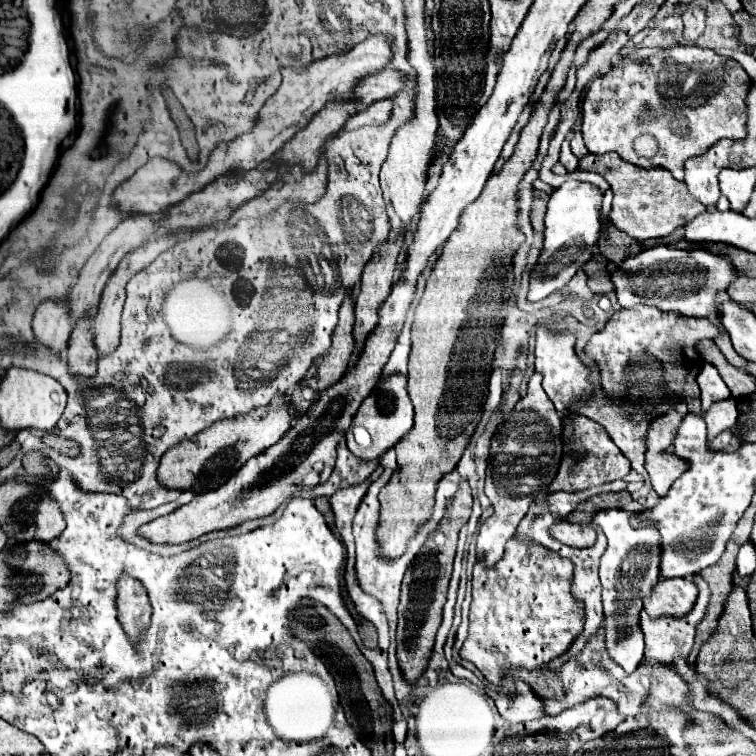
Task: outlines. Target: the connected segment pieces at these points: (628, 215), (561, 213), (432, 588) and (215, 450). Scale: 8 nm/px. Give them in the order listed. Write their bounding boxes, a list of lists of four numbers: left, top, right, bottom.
[[578,154,706,240],[526,180,602,302],[396,482,472,682],[158,396,296,494]]

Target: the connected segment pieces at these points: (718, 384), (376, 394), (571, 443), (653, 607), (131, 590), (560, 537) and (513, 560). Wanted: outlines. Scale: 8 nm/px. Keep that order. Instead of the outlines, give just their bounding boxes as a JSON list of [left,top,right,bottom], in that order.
[[696,364,730,412],[346,372,414,460],[550,416,630,492],[644,578,698,618],[116,574,152,644],[550,520,596,548],[460,538,584,684]]

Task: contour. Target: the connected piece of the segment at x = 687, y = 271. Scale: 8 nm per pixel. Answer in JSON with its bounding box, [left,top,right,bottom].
[610,246,738,324]

